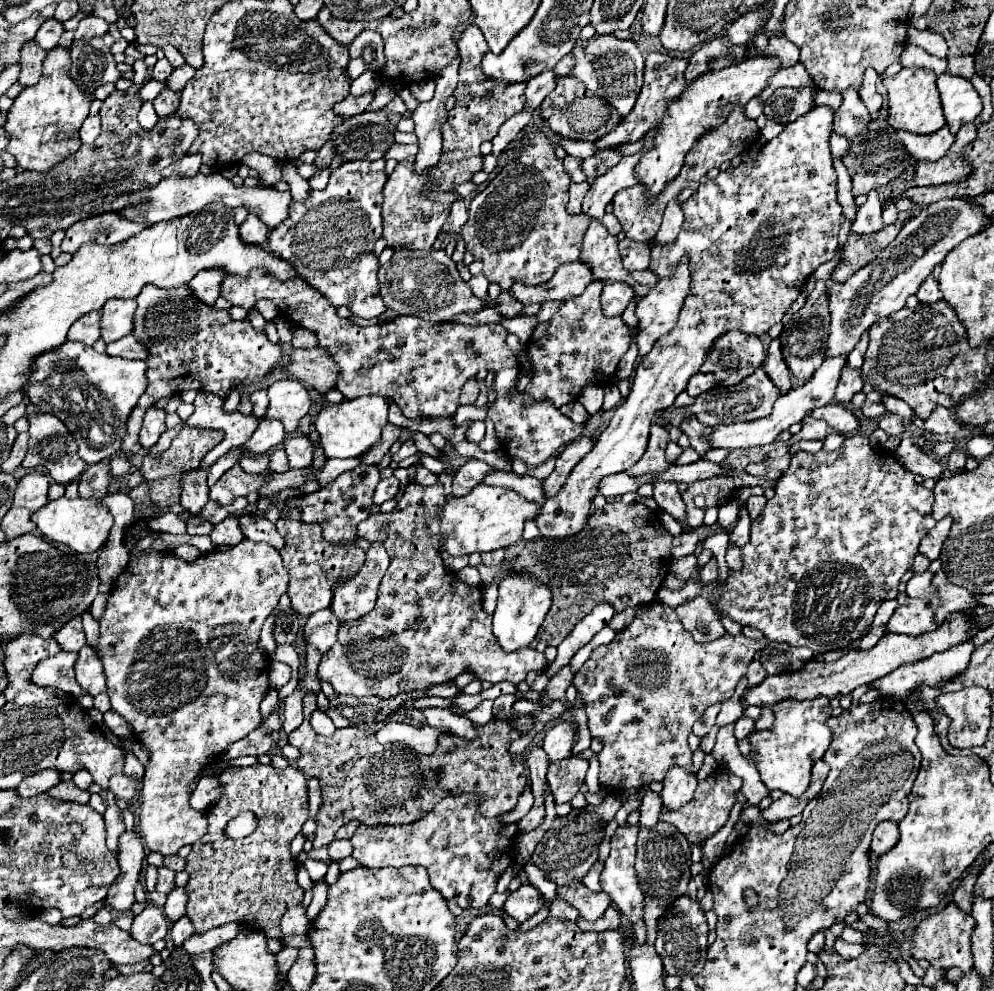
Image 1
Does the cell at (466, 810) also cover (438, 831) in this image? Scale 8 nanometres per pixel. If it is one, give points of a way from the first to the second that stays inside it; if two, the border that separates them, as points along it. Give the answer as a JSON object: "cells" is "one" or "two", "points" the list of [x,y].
{"cells":"one","points":[[456,813],[452,826]]}

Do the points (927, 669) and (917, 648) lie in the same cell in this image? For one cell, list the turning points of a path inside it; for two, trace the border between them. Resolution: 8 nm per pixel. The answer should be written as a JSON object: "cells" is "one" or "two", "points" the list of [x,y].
{"cells":"two","points":[[886,675],[896,670],[896,668],[902,667],[902,664],[929,659],[936,652],[945,652],[948,648],[956,647],[959,644]]}

